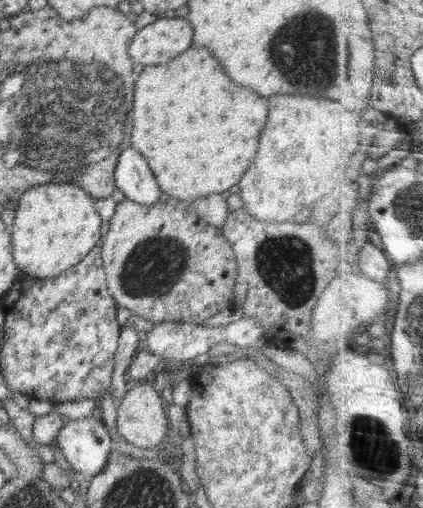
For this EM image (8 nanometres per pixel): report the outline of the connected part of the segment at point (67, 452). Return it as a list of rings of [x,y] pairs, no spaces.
[[[99,414],[67,421],[57,433],[61,454],[76,475],[94,477],[107,462],[111,450],[111,436]]]

